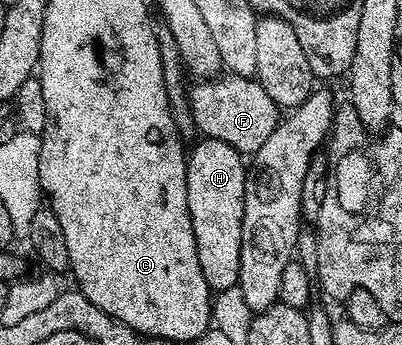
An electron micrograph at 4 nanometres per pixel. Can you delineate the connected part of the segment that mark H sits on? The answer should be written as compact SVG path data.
M202 137L194 145L189 148L186 160L188 213L192 217L200 271L211 292L217 293L238 286L248 167L243 155L224 141Z

